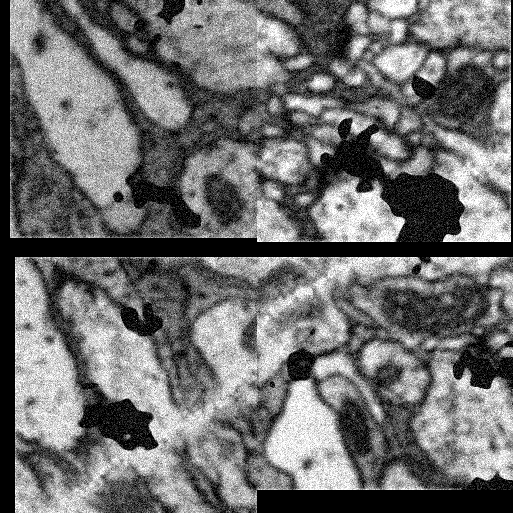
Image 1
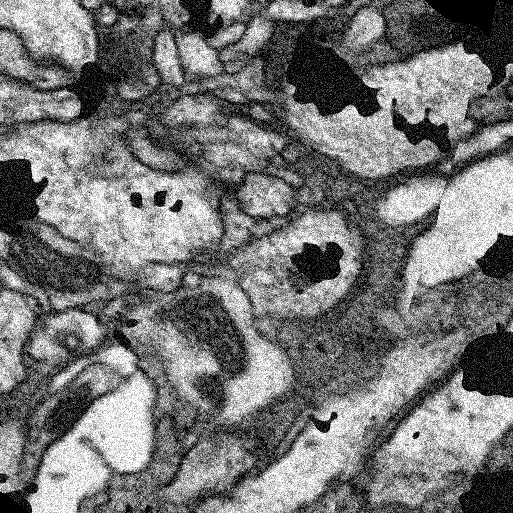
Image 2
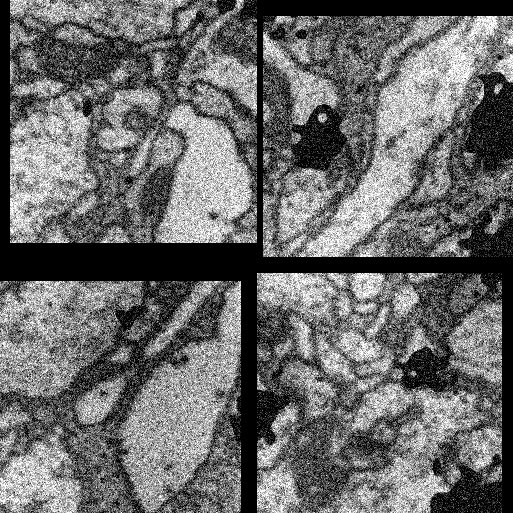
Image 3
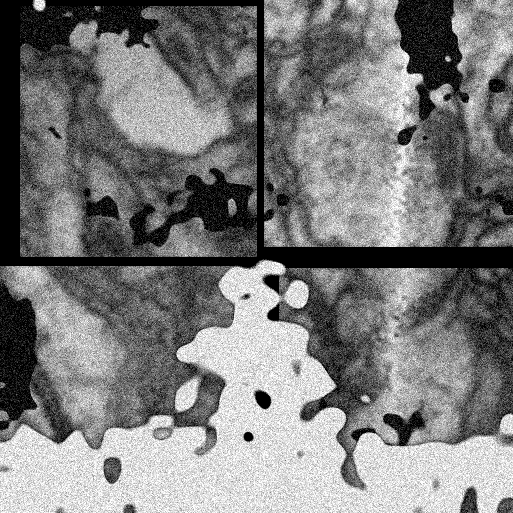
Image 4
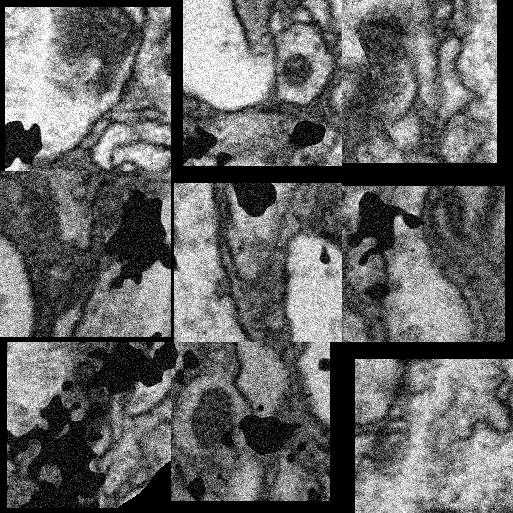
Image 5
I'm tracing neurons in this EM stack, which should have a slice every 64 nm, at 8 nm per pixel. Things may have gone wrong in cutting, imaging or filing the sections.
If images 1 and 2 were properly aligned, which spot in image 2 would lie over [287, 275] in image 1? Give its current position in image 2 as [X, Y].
[210, 308]

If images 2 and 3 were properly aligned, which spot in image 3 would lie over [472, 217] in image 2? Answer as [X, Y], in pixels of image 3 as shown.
[165, 431]

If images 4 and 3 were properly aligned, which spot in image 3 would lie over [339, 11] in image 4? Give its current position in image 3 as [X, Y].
[27, 77]

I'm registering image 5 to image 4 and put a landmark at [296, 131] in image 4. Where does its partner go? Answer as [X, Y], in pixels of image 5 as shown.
[337, 143]

